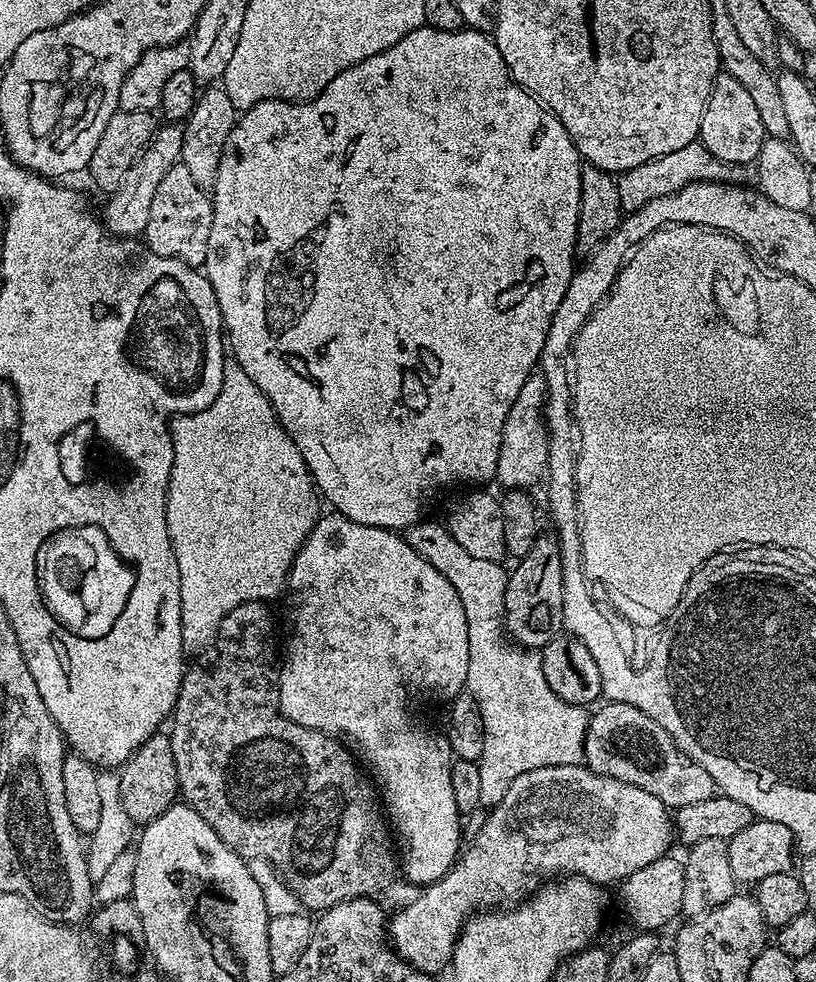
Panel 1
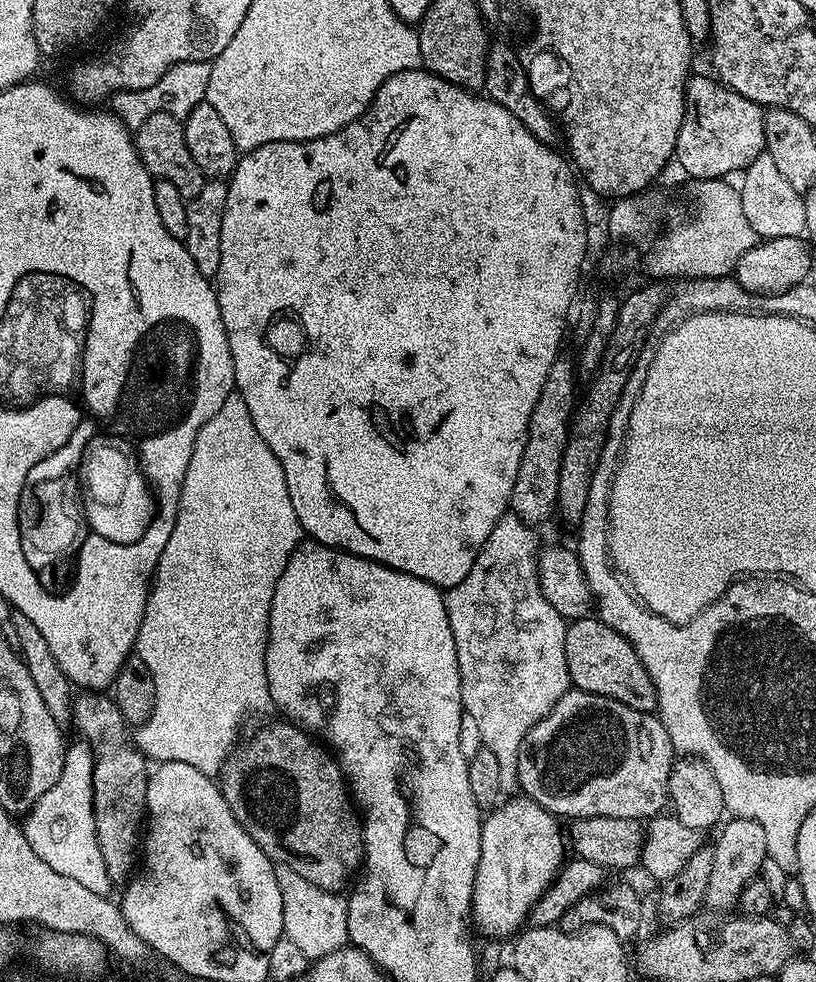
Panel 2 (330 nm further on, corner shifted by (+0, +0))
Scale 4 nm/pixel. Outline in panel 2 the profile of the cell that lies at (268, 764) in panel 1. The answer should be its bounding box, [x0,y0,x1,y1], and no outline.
[218,722,364,892]

